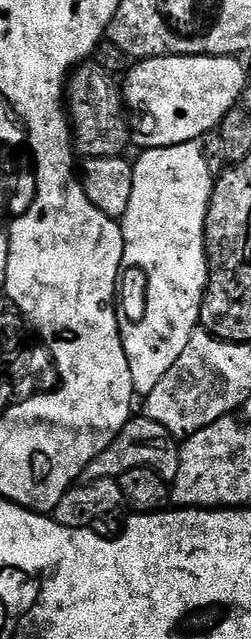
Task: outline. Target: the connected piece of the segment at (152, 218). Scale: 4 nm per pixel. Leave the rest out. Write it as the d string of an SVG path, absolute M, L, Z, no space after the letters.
M199 143L179 144L165 148L146 148L134 160L134 191L124 219L119 221L124 239L124 262L128 268L141 268L148 273L146 314L120 329L120 337L130 362L130 374L137 397L146 398L166 374L182 358L182 350L190 346L190 338L201 327L200 311L208 289L208 251L204 241L206 214L212 197L214 176L207 166L209 153Z

